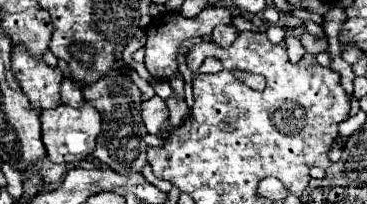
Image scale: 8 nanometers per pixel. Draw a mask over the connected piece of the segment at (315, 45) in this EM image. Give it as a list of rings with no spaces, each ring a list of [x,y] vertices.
[[[304,32],[300,40],[302,40],[302,46],[306,48],[306,52],[310,52],[310,54],[318,54],[322,50],[328,50],[328,42],[310,36],[310,32]]]

